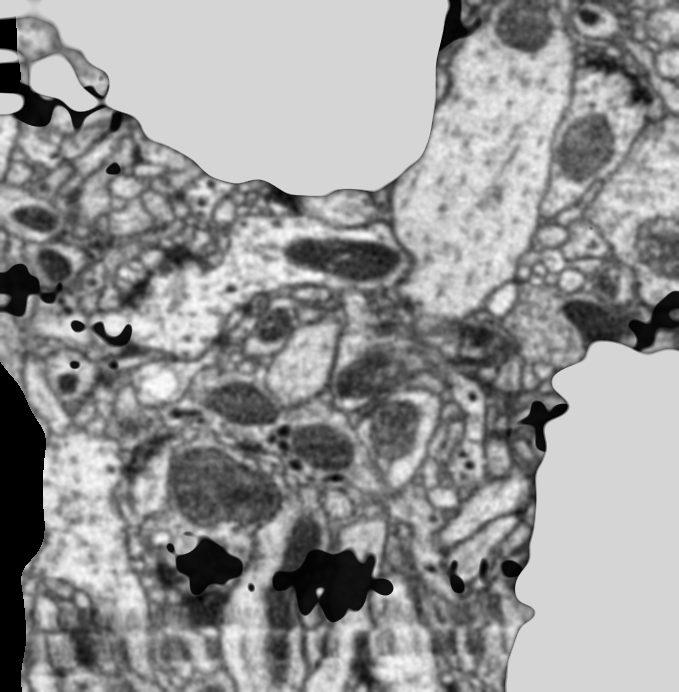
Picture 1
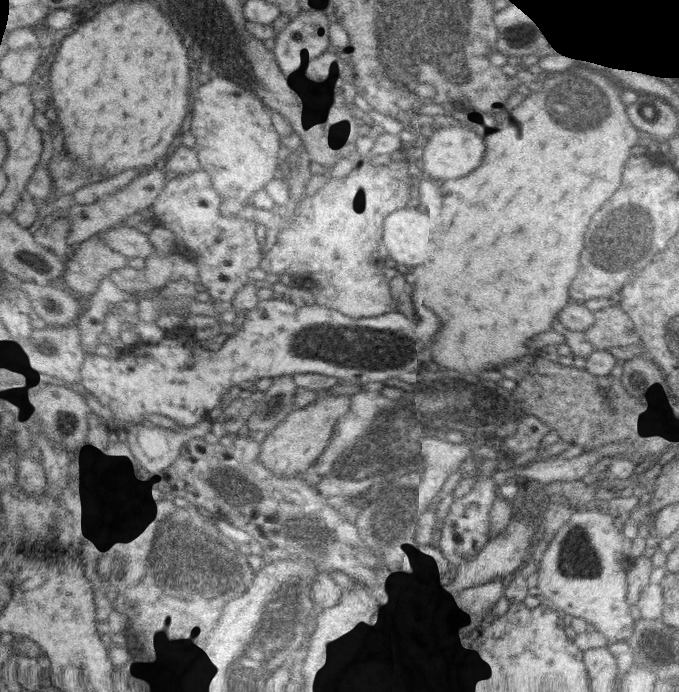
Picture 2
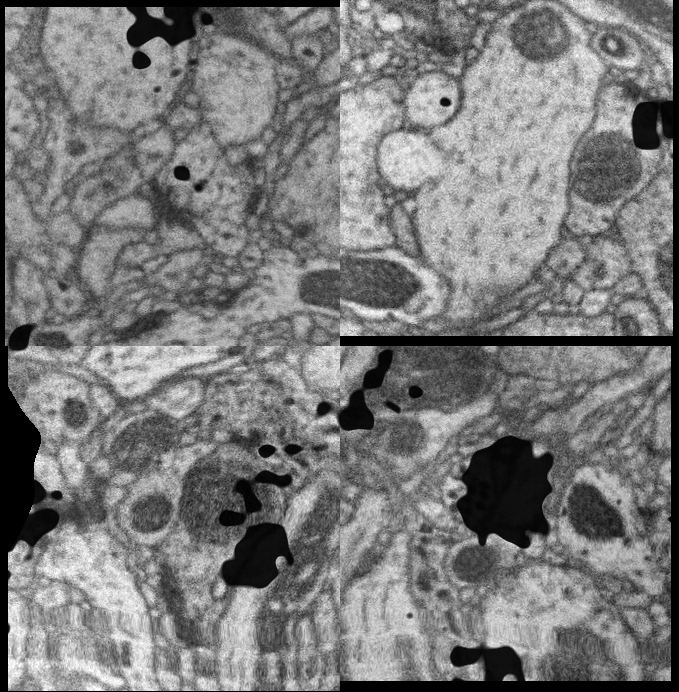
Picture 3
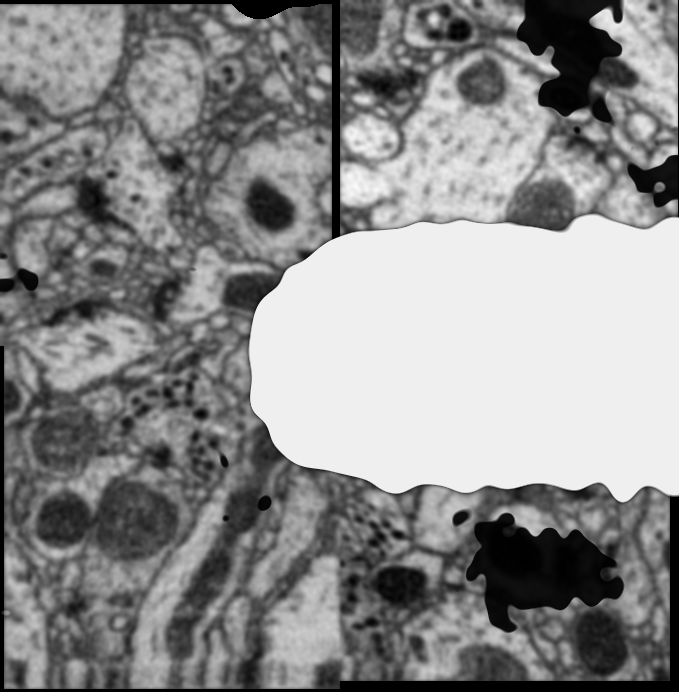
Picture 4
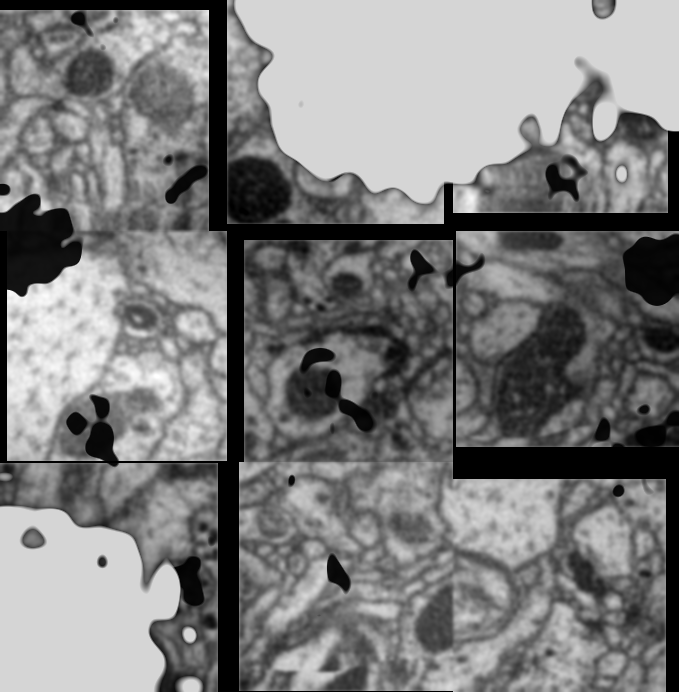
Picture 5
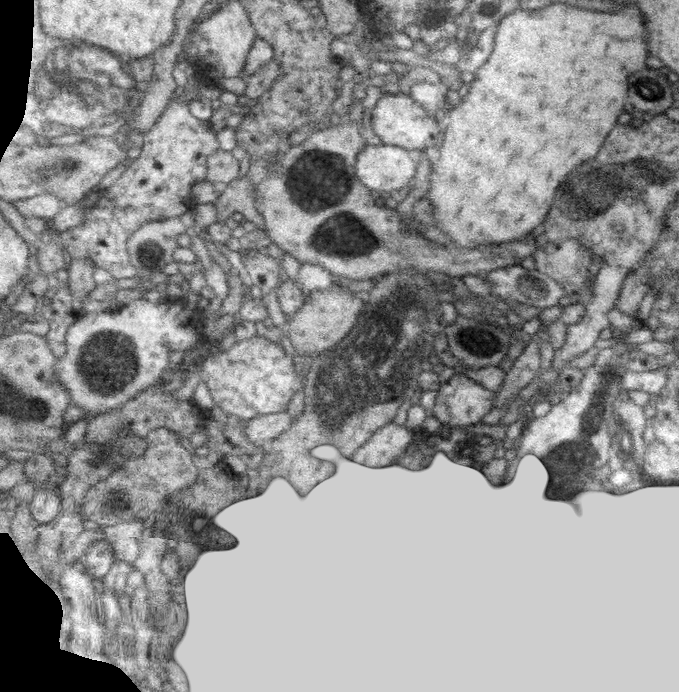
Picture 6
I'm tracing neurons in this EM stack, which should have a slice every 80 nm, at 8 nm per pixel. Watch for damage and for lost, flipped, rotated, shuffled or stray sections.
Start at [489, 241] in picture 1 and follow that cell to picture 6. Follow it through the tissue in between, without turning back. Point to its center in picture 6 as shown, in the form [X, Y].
[559, 77]

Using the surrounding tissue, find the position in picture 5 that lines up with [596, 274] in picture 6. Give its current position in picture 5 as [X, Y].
[334, 506]

